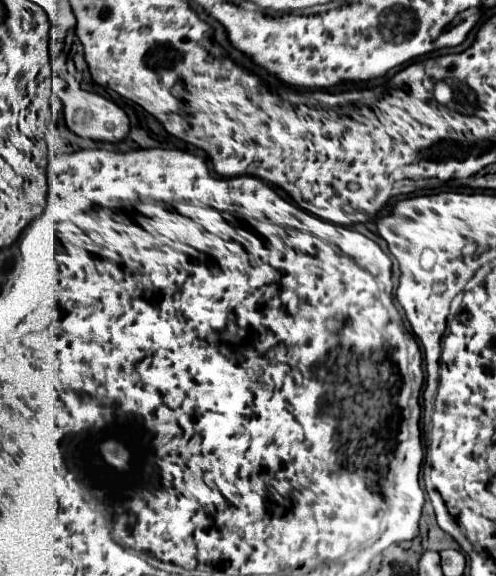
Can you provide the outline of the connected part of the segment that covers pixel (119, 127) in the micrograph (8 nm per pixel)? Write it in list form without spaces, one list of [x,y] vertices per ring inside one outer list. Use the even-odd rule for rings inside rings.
[[[66,89],[62,95],[62,105],[64,105],[64,119],[68,129],[80,137],[104,141],[104,143],[118,143],[130,131],[130,121],[126,111],[96,93],[82,91],[82,89],[76,89],[76,91]],[[78,107],[94,111],[94,121],[74,123],[72,121],[74,109]]]

